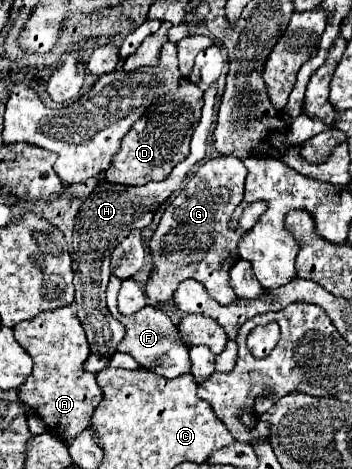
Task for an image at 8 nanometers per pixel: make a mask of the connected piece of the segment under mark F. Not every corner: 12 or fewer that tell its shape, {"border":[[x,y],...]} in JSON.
{"border":[[110,278],[106,303],[124,324],[118,344],[142,368],[166,378],[191,369],[188,347],[156,306],[118,312],[122,280]]}

